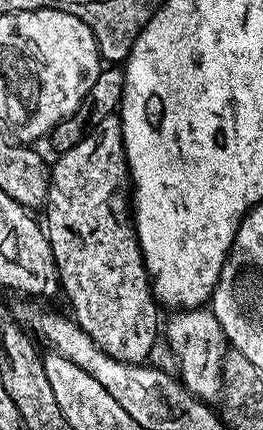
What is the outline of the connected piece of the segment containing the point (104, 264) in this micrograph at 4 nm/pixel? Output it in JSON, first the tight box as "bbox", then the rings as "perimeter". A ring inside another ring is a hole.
{"bbox":[43,114,159,364],"perimeter":[[[114,114],[103,118],[99,122],[99,126],[95,126],[85,135],[83,142],[79,142],[79,146],[71,146],[71,150],[60,153],[56,158],[58,160],[55,162],[52,161],[51,171],[49,173],[49,199],[43,205],[43,213],[45,212],[45,220],[43,216],[43,227],[48,235],[49,245],[53,251],[53,260],[57,264],[57,279],[59,281],[60,291],[63,293],[63,296],[65,292],[70,306],[73,307],[73,312],[71,311],[72,319],[76,320],[77,325],[89,335],[91,342],[95,342],[95,346],[102,348],[111,358],[115,358],[119,362],[127,362],[128,364],[145,364],[150,359],[153,347],[159,340],[159,322],[157,326],[159,305],[153,298],[153,290],[149,283],[149,271],[145,269],[145,259],[137,241],[137,230],[133,226],[131,215],[131,181],[129,179],[129,164],[125,161],[125,147],[123,146],[123,138],[121,137],[120,115]]]}

